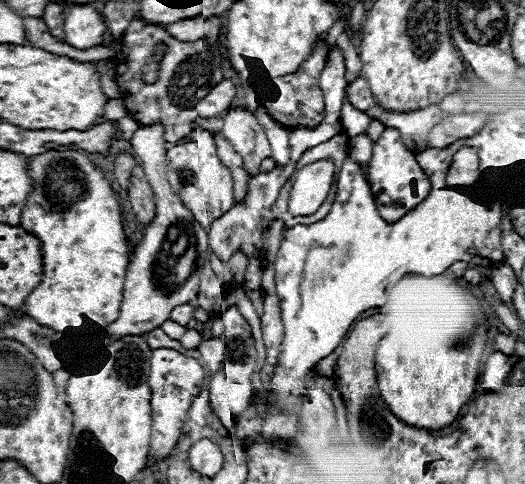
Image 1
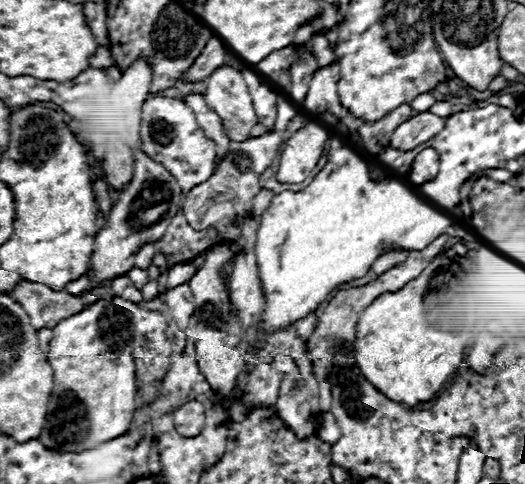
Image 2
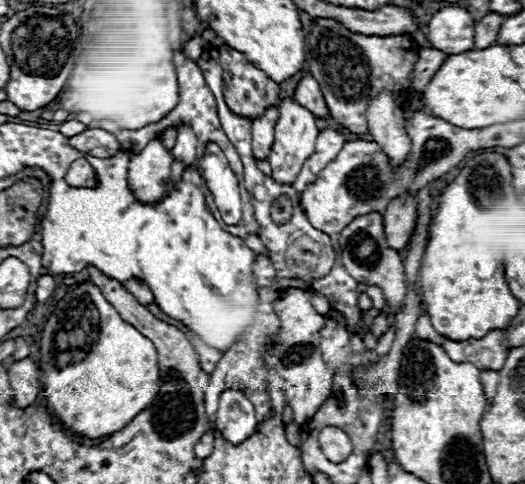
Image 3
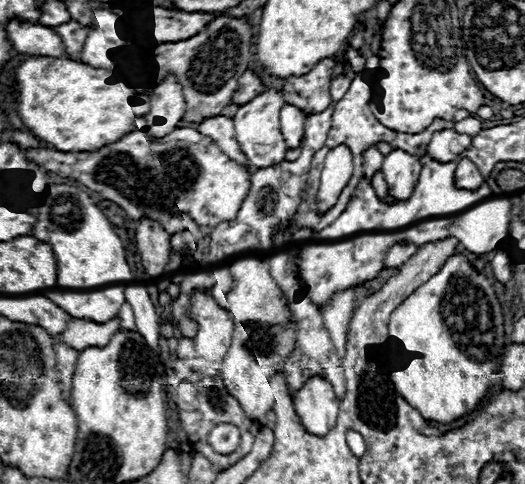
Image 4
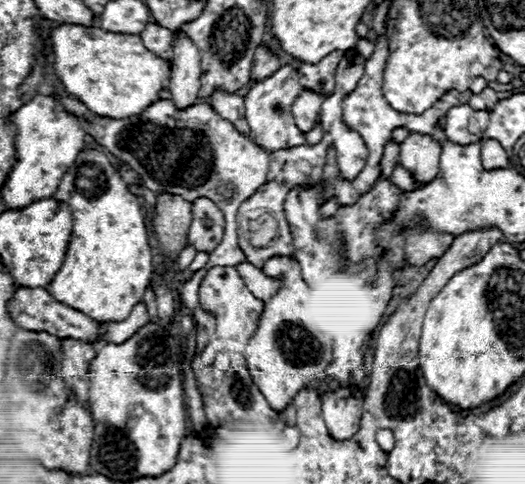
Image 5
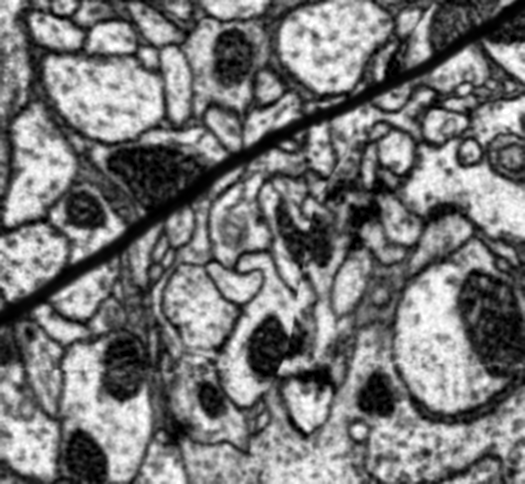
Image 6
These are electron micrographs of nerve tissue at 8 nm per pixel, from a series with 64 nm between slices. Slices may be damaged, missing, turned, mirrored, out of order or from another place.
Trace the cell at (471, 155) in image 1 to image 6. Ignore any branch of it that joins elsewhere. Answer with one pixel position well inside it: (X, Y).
(470, 152)

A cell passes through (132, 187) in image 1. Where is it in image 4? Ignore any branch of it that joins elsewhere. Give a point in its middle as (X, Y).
(154, 246)

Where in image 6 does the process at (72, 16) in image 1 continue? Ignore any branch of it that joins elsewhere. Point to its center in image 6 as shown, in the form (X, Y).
(116, 38)

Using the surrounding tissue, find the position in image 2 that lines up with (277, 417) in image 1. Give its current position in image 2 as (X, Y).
(260, 392)

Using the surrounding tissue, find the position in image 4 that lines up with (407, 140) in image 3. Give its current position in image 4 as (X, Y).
(145, 153)

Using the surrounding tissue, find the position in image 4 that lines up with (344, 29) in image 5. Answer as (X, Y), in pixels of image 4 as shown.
(336, 44)

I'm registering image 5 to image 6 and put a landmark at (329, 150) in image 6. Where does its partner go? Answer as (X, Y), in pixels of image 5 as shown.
(352, 144)

